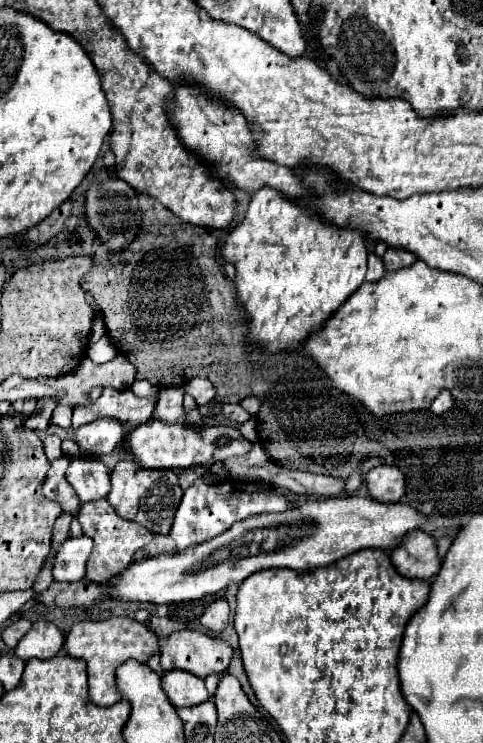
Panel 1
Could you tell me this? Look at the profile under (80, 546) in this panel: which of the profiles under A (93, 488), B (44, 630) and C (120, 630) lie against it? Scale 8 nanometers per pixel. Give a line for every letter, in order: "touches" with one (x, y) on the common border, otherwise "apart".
A: apart
B: apart
C: apart

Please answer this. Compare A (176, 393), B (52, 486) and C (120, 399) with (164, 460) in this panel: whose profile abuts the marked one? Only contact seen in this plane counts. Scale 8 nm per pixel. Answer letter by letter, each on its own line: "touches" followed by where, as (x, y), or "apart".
A: touches (175, 424)
B: apart
C: touches (139, 425)

